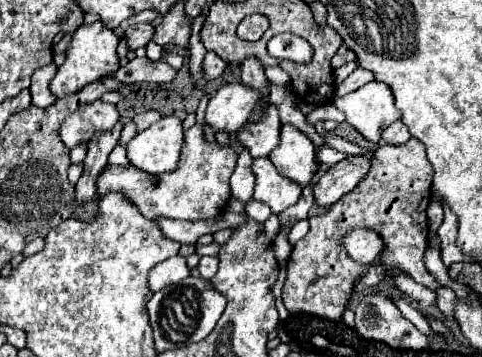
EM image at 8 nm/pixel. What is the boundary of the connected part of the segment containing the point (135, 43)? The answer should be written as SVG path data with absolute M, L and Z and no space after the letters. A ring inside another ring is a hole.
M140 23L140 25L132 25L126 29L124 37L128 39L130 49L138 49L138 47L146 47L148 41L154 37L156 27L152 23Z

